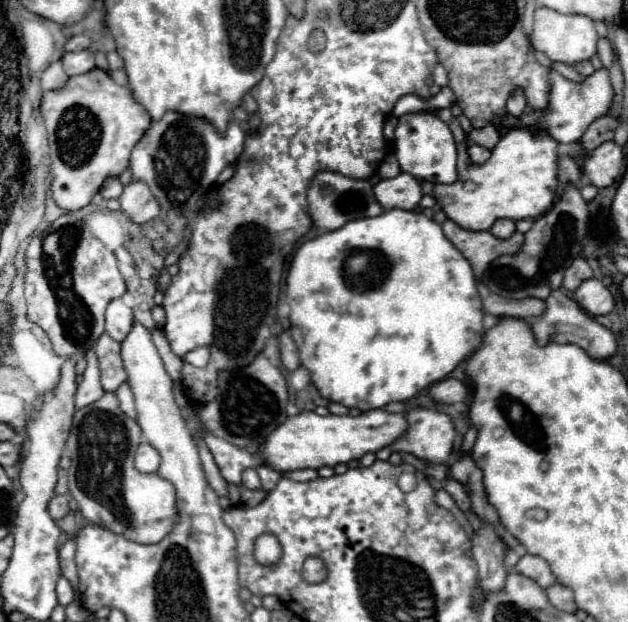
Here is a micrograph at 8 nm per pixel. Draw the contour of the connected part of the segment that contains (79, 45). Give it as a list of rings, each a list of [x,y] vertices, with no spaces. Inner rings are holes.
[[[76,35],[66,43],[66,51],[84,51],[92,45],[92,39],[86,35]]]

